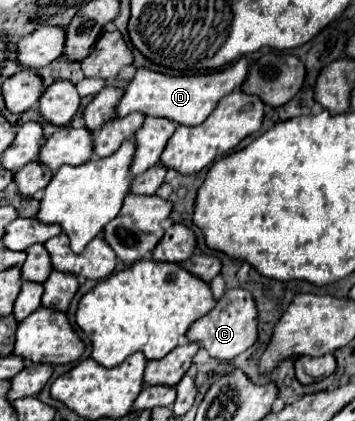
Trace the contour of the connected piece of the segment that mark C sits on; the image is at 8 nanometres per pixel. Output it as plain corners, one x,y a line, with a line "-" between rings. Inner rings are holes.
240,287
226,289
224,295
216,301
216,307
208,315
204,315
200,321
192,323
192,329
188,329
186,339
206,349
212,359
230,361
254,345
256,333
258,333
256,323
258,323
258,313
256,313
254,299
250,295
244,295

